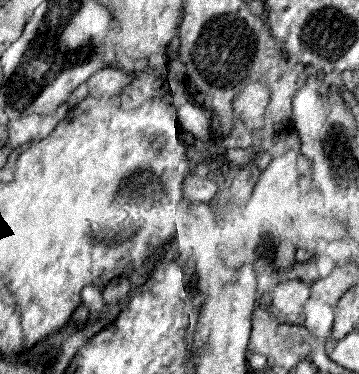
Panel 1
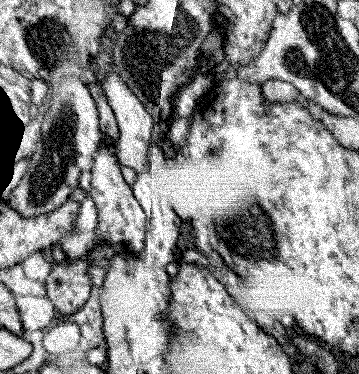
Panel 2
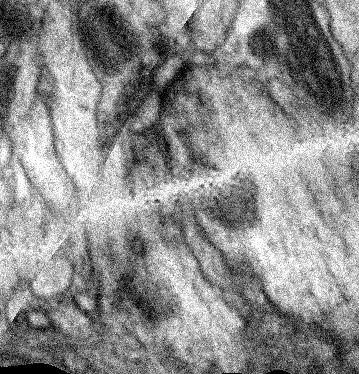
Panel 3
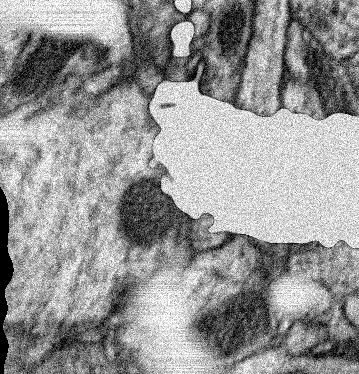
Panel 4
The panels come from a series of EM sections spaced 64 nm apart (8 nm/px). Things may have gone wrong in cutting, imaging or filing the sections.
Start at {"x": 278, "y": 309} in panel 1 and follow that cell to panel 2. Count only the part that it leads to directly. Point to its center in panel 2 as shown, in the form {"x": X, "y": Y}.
{"x": 69, "y": 286}

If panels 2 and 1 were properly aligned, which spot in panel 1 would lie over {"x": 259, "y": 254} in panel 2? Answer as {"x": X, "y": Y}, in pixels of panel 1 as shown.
{"x": 107, "y": 233}

